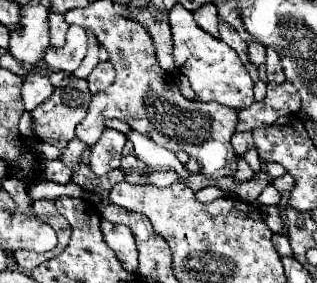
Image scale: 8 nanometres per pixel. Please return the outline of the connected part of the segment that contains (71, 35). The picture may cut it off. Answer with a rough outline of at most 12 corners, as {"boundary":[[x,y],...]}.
{"boundary":[[70,25],[66,45],[48,49],[50,69],[74,73],[86,55],[86,31]]}

